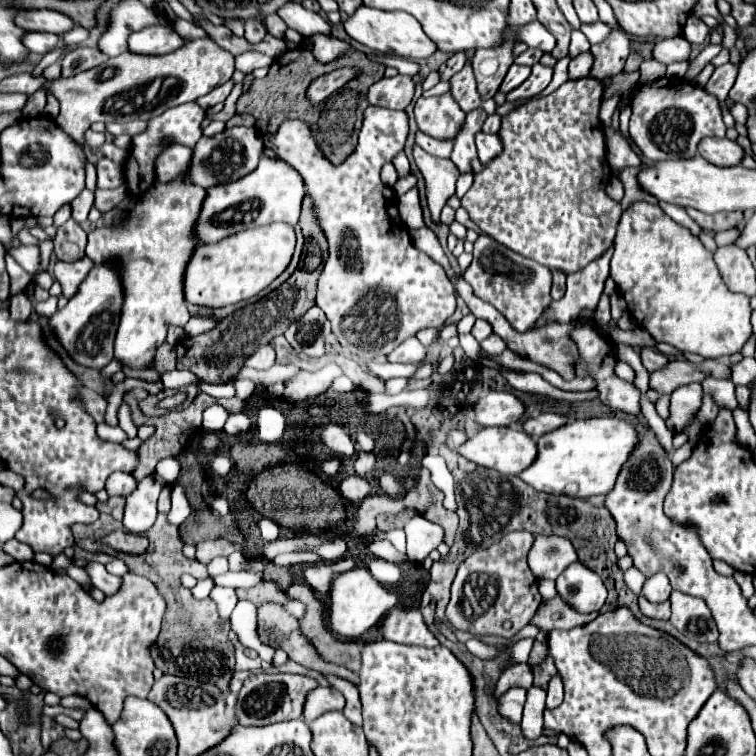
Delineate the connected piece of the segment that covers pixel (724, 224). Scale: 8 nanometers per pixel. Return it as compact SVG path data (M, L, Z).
M687 208L687 214L701 226L701 230L709 232L721 232L721 230L731 230L737 228L743 220L743 212L719 212L719 214L701 214L699 210Z

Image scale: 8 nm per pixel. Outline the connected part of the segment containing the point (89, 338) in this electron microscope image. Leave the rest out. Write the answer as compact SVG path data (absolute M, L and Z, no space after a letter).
M95 264L85 282L79 286L79 292L69 300L69 304L51 316L49 326L73 362L101 370L113 360L113 340L119 324L121 304L123 304L123 290L119 284L117 270L109 264L103 266Z

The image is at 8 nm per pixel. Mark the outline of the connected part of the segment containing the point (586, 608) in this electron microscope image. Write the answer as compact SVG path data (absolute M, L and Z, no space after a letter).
M573 562L555 582L561 600L575 608L579 614L599 612L605 604L607 590L601 578L581 562Z

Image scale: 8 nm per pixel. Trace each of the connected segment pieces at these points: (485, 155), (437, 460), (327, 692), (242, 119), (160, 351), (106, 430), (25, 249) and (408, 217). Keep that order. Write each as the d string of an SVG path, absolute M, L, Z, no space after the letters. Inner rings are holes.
M475 134L475 144L479 150L479 160L481 164L487 164L491 158L495 158L501 152L501 142L497 134Z
M430 449L429 454L426 454L422 459L422 466L429 469L433 483L443 491L445 495L445 508L451 511L456 511L457 503L454 492L454 478L447 468L443 457L438 451Z
M317 686L315 690L311 690L311 694L307 694L303 706L303 720L311 722L329 710L343 710L343 706L345 706L343 694L329 686Z
M236 114L226 123L226 128L233 126L246 126L252 127L255 124L255 119L249 114Z
M163 343L155 351L153 358L154 365L163 365L163 372L172 370L176 367L177 354L175 348L170 346L168 343Z
M107 424L97 426L97 436L105 442L123 442L127 438L119 426L107 426Z
M19 246L19 248L11 248L9 254L15 258L17 264L21 264L21 268L25 268L27 272L35 274L39 270L39 246Z
M411 188L411 190L405 192L403 196L399 196L397 206L399 206L401 220L403 220L403 224L405 224L409 230L417 230L417 228L425 226L425 222L423 222L423 210L421 210L419 190L417 190L417 188Z

